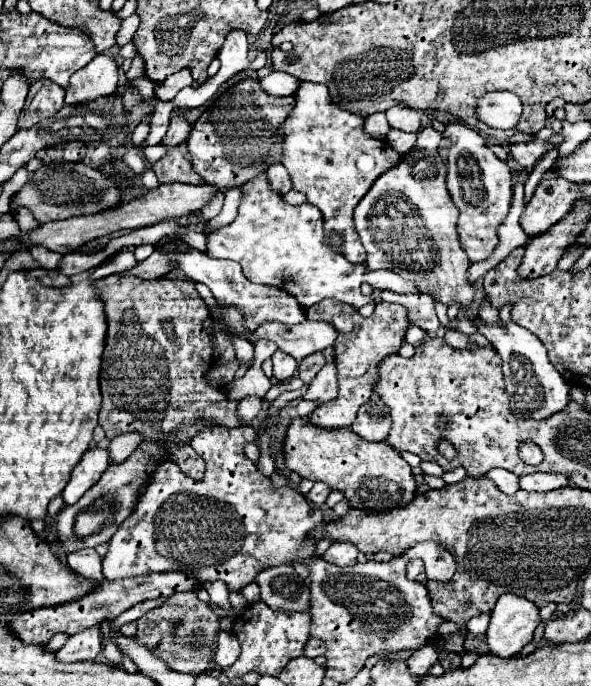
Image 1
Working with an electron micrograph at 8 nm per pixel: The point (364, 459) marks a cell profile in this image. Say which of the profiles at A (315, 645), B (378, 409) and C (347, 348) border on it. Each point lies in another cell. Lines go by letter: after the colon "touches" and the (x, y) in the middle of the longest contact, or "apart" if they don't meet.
A: apart
B: touches (366, 439)
C: touches (324, 428)

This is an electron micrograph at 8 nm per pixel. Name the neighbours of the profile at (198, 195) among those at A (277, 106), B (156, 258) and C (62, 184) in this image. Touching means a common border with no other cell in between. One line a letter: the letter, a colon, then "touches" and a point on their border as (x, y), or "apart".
A: touches (212, 184)
B: apart
C: touches (81, 214)

